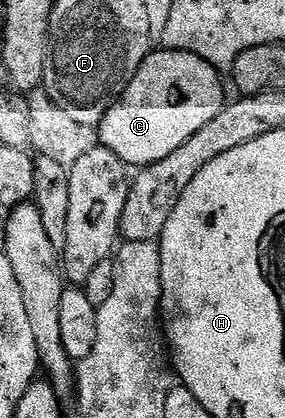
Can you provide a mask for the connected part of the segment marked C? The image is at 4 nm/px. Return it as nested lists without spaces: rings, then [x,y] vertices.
[[[156,48],[148,53],[123,94],[99,122],[98,144],[113,151],[128,167],[152,165],[157,159],[165,159],[223,110],[223,81],[219,77],[220,70],[189,51]]]

